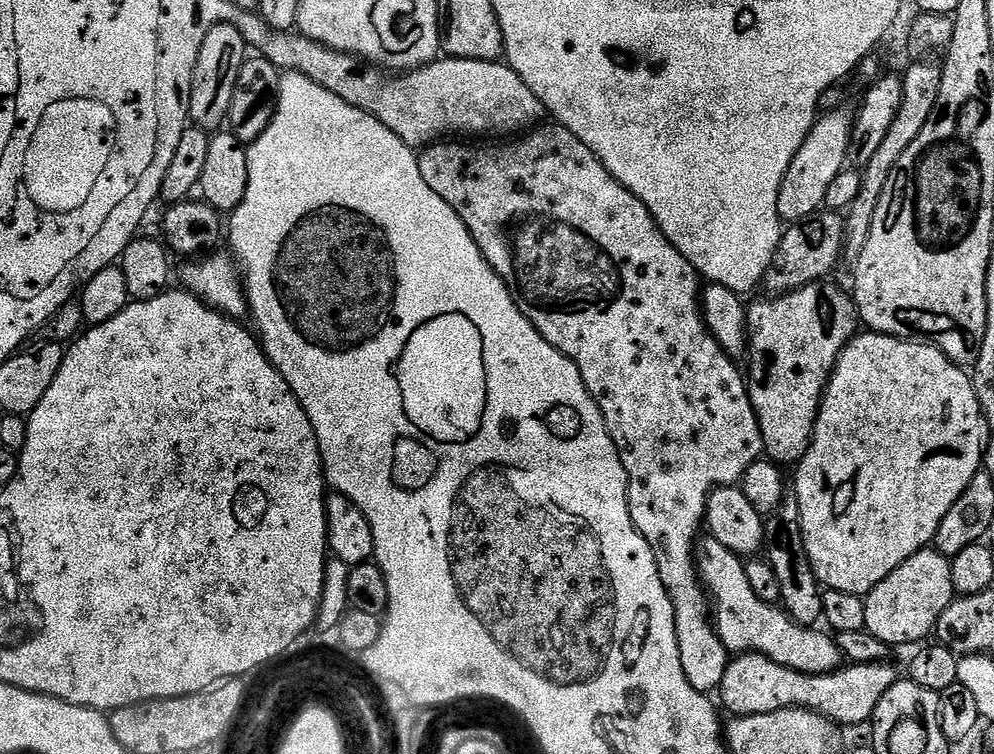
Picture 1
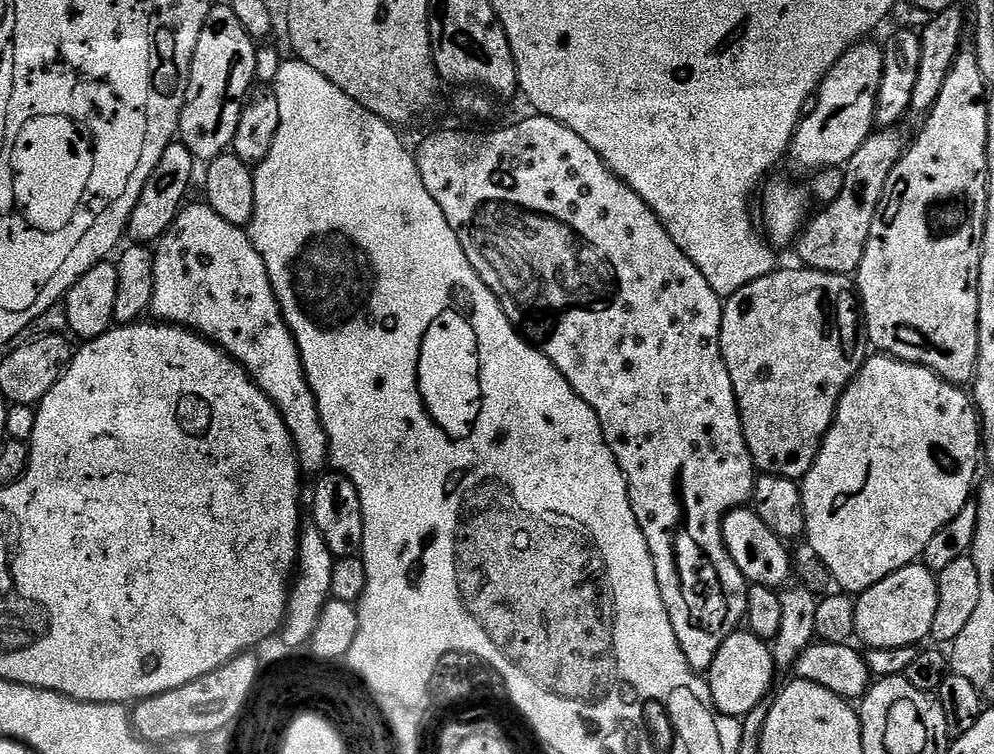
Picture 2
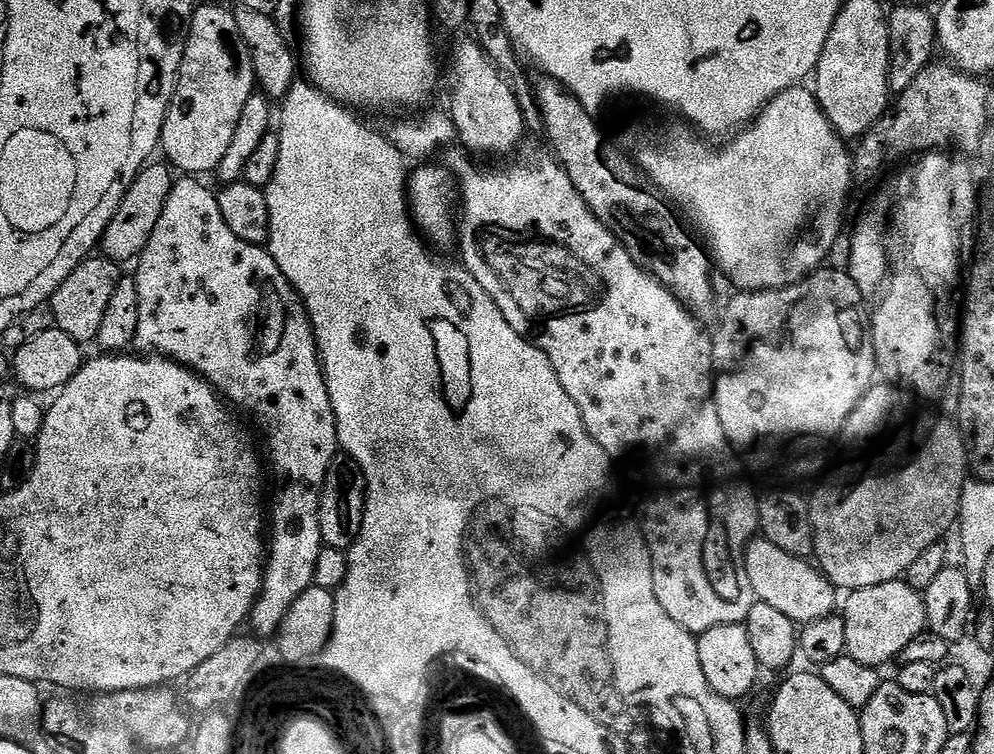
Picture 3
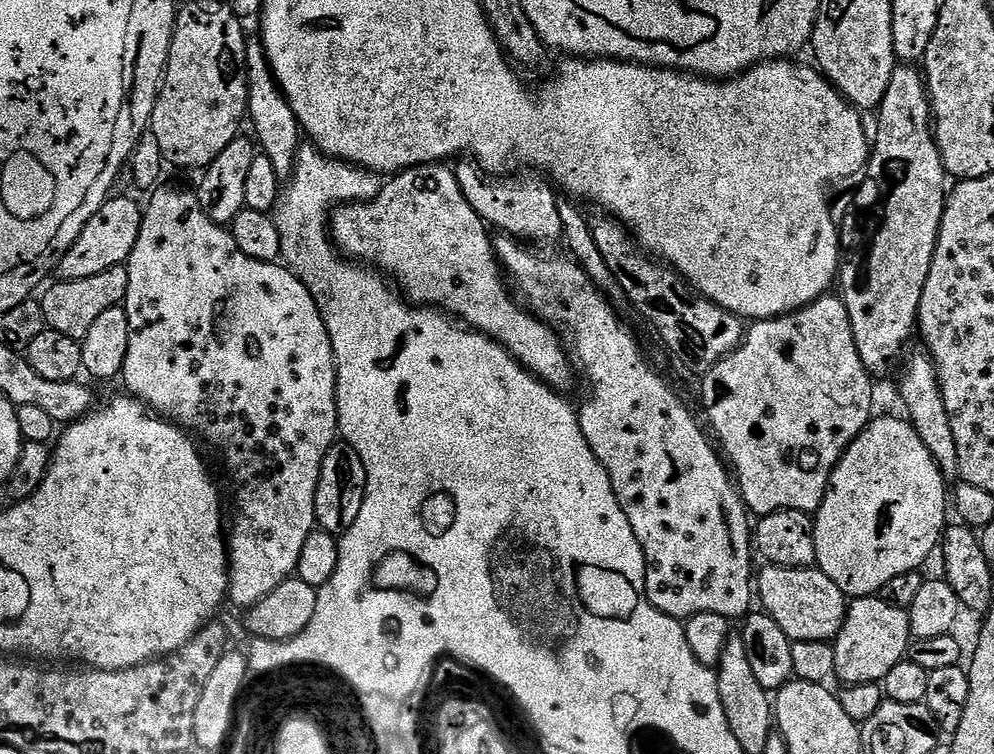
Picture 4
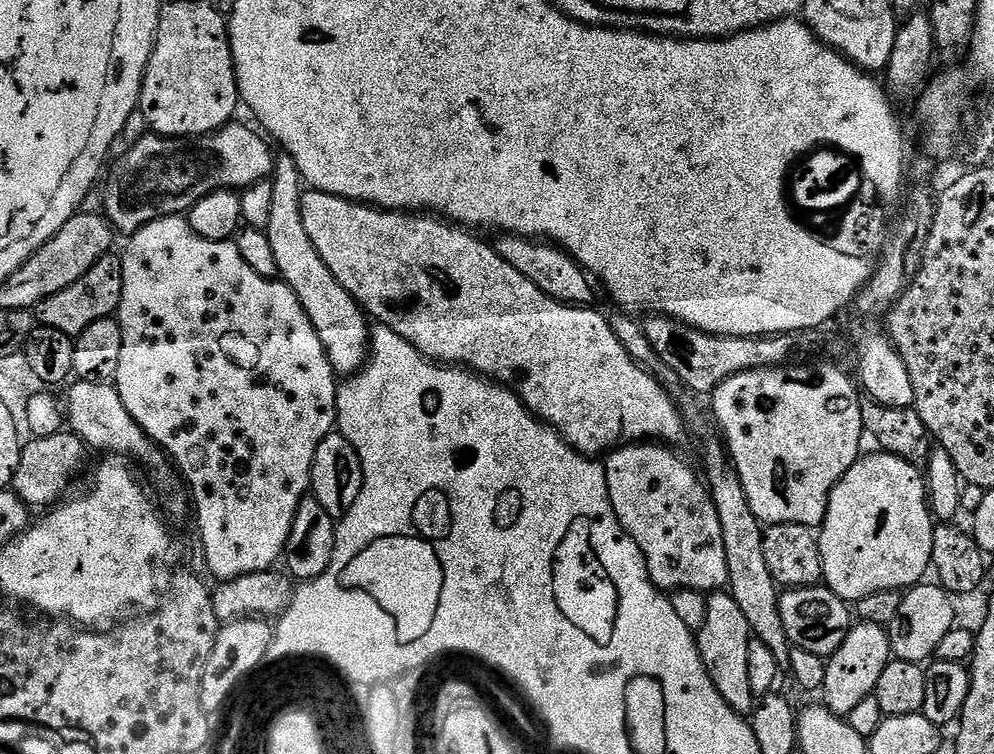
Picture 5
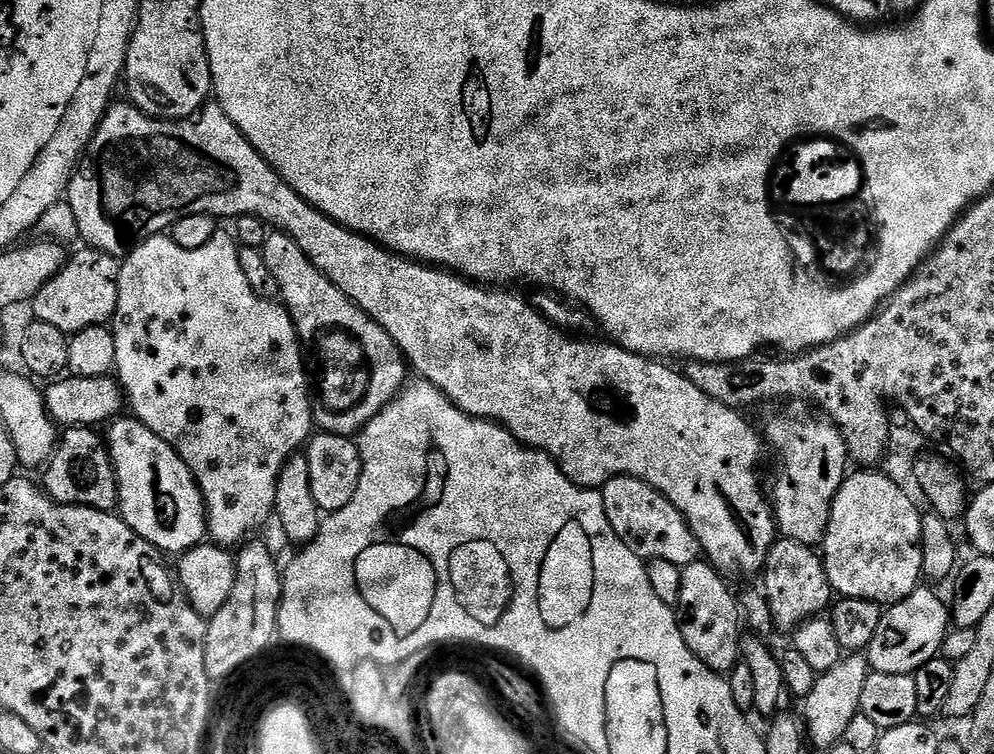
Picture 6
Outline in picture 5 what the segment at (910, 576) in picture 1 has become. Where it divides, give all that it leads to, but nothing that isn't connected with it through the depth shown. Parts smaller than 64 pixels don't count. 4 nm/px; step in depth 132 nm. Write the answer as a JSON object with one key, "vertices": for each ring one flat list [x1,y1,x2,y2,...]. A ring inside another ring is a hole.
{"vertices":[[853,623,852,629,846,634,846,642,842,642,842,646,838,646,838,650,834,655,827,657,826,682,822,689,822,697,824,696,824,700,822,700,823,707,829,708,836,716,847,718,850,710,854,710,854,706,858,706,858,702,862,702,862,698,875,693,878,678,882,678,882,670,886,670,886,666,893,658,890,638,881,625]]}

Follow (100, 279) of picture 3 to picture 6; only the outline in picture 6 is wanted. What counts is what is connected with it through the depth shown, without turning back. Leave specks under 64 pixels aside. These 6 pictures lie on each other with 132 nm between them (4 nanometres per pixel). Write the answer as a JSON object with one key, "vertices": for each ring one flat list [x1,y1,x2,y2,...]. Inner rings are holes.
{"vertices":[[84,246,81,249,81,252,73,251,69,255,62,270,58,270,58,274,54,274,54,278,50,278,50,282,46,282,46,286,42,286,42,290,38,290,38,294,30,302,30,309,32,308,33,312,31,315,35,319,46,322,50,326,58,326,58,330,69,334,86,330,90,326,107,325,115,316,118,306,118,278,121,261,110,254,99,252,97,248]]}

